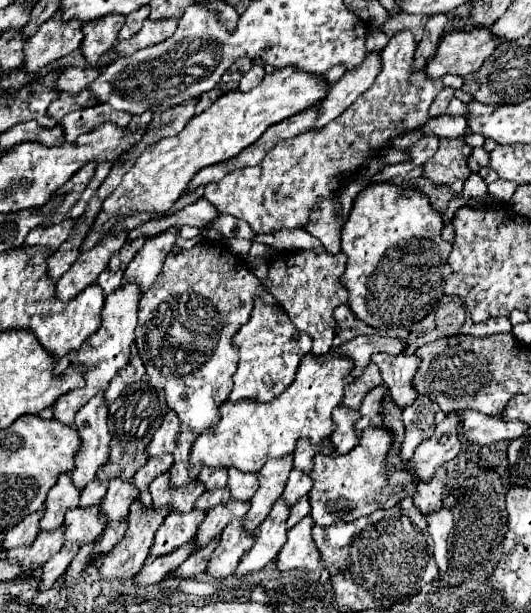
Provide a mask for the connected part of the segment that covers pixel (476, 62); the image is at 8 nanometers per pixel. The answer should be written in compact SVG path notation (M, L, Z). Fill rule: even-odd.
M452 30L446 32L436 48L436 56L428 58L424 74L428 78L442 78L444 74L466 76L476 72L482 62L494 52L500 42L490 30Z

